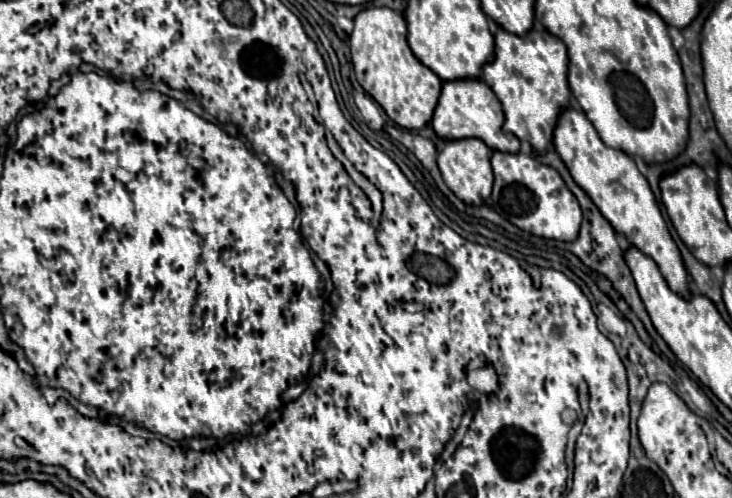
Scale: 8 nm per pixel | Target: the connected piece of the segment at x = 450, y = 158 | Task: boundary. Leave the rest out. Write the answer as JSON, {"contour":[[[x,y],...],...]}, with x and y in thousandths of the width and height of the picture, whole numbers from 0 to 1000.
{"contour":[[[626,279],[609,283],[598,307],[598,335],[604,343],[607,367],[617,380],[617,388],[642,412],[658,412],[672,388],[672,335],[669,335],[669,295],[656,279]]]}

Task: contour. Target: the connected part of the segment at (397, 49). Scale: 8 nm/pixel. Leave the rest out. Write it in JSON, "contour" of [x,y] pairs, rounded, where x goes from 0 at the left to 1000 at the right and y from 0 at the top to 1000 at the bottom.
{"contour":[[[530,14],[497,18],[484,38],[484,62],[478,70],[478,118],[484,127],[489,167],[522,211],[527,231],[549,259],[571,263],[582,255],[593,231],[604,163],[566,114],[555,74],[557,54],[549,26]]]}

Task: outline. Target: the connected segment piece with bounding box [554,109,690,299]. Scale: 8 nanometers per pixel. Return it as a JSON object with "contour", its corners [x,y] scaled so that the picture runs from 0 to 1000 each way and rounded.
{"contour":[[[787,219],[768,223],[757,263],[757,295],[768,315],[770,331],[776,335],[781,359],[801,384],[801,392],[811,404],[811,412],[820,420],[825,440],[839,456],[839,464],[850,468],[863,496],[891,516],[902,536],[915,580],[929,596],[940,600],[943,572],[934,520],[910,456],[910,444],[896,412],[893,388],[880,351],[872,343],[866,319],[847,299],[828,295],[811,251],[803,243],[803,235]]]}

